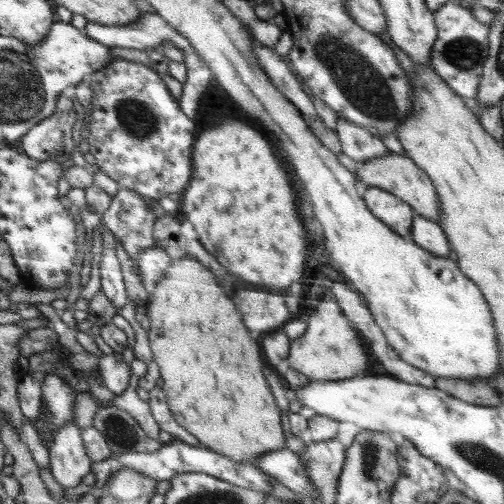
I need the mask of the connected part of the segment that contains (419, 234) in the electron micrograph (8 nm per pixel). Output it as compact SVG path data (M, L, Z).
M417 216L412 228L412 236L417 245L428 249L430 253L434 253L436 256L446 258L451 252L450 238L436 221Z

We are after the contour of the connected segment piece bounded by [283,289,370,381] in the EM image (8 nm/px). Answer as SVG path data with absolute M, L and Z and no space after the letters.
M329 289L310 315L306 332L291 341L283 367L293 368L311 380L341 381L366 374L368 366L368 350L358 338L358 329L354 330L354 325L348 322L342 306Z

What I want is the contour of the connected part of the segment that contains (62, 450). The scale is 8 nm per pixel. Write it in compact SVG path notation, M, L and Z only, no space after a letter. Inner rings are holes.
M76 400L75 417L57 432L50 447L50 468L64 490L82 485L84 478L93 472L94 462L83 437L84 428L79 425L78 406Z

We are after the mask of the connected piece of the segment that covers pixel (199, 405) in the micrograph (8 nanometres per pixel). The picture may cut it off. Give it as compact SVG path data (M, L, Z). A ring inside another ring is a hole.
M190 257L180 261L174 260L174 265L172 265L172 269L168 272L167 278L162 282L153 284L152 299L149 300L147 310L151 319L151 329L149 330L151 347L155 354L155 360L161 370L161 376L165 381L163 389L170 398L170 407L172 408L172 412L176 415L176 420L178 420L184 428L187 428L189 432L198 436L202 446L217 450L220 454L225 454L240 462L254 464L254 462L257 462L257 460L267 452L282 450L286 447L284 431L280 424L280 415L282 414L282 411L276 402L274 393L271 392L271 388L268 388L269 384L267 383L265 373L262 370L262 360L260 360L260 346L248 338L250 332L242 326L240 310L238 310L236 304L230 300L230 296L226 294L226 290L218 284L218 278L214 276L214 272L208 270L206 266L202 266L200 260Z

